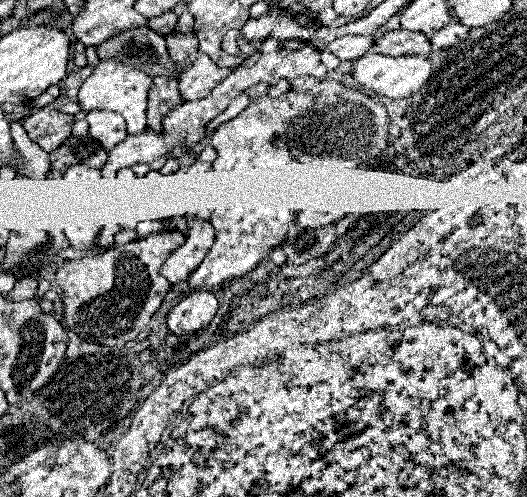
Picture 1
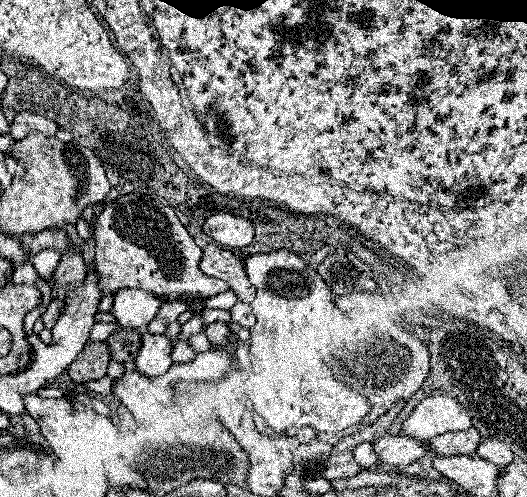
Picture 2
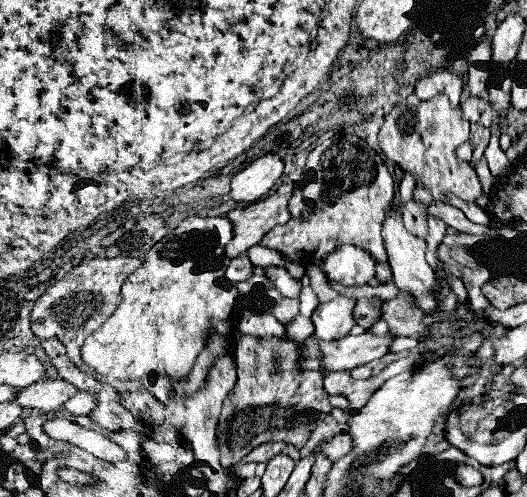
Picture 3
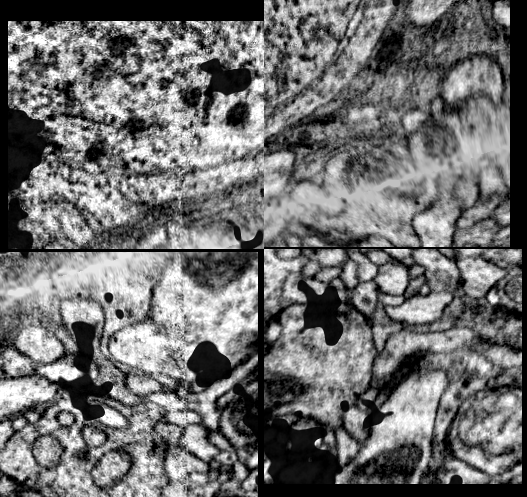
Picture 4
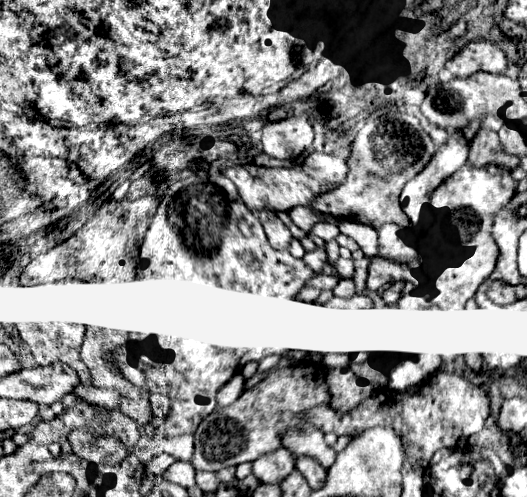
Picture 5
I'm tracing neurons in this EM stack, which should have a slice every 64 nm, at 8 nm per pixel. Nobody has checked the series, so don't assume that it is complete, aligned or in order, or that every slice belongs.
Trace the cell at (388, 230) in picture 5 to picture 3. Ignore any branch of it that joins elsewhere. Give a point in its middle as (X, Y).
(407, 319)

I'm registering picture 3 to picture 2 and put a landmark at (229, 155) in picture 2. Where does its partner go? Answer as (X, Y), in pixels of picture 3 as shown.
(253, 107)

